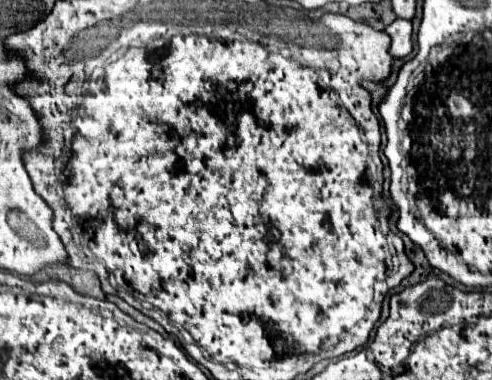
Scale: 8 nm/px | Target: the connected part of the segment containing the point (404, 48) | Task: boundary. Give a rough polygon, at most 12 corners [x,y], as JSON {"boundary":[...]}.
{"boundary":[[396,18],[388,28],[390,52],[404,58],[412,52],[412,22]]}

